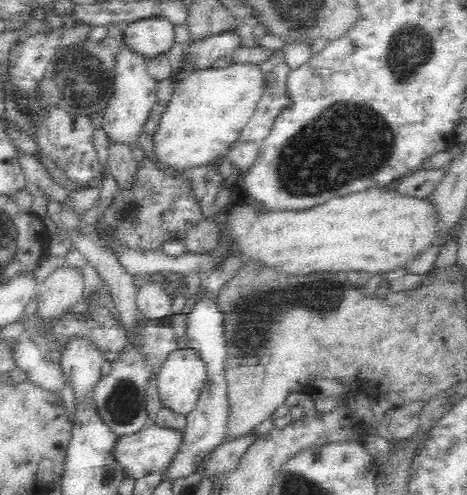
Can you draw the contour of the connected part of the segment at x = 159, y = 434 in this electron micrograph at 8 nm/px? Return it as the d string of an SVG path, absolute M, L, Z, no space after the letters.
M151 421L140 430L122 435L118 440L118 445L114 448L114 453L116 453L118 461L124 465L126 476L137 479L148 474L162 472L179 451L183 436L184 431L178 427L158 425Z

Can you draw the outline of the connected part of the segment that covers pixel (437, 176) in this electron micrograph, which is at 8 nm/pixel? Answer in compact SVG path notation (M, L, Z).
M418 168L409 174L402 175L392 189L400 196L427 198L442 180L444 174L446 174L445 168L430 170Z

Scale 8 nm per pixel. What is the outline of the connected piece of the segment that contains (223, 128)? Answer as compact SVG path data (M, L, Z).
M230 63L226 68L210 66L184 74L179 81L173 83L171 97L153 130L151 154L157 166L163 170L184 172L198 166L212 165L229 151L232 142L238 140L242 127L255 113L263 93L262 87L262 71L257 64L252 63Z

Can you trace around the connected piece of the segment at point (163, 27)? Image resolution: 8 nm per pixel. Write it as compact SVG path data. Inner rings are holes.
M166 17L136 20L123 30L123 41L146 58L166 53L176 36L175 24Z

